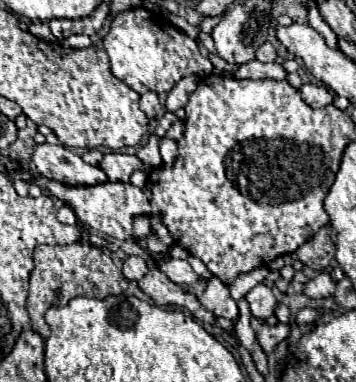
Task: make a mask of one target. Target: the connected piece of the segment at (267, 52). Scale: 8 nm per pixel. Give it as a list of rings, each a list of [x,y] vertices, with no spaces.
[[[264,42],[264,46],[260,46],[260,50],[256,52],[256,58],[260,60],[260,62],[274,62],[276,60],[276,50],[274,50],[274,46],[270,44],[270,42]]]

